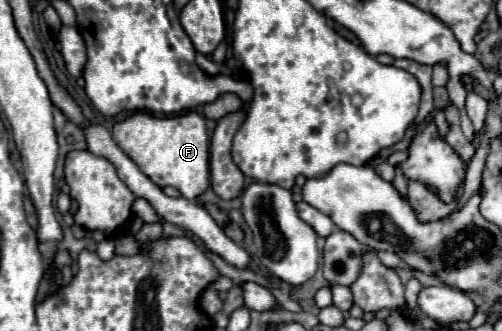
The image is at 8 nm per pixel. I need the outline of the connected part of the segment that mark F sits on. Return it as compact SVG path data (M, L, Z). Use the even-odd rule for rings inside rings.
M189 111L173 117L133 113L115 123L113 139L155 185L171 185L189 201L197 199L209 187L209 137L205 119L199 113Z

